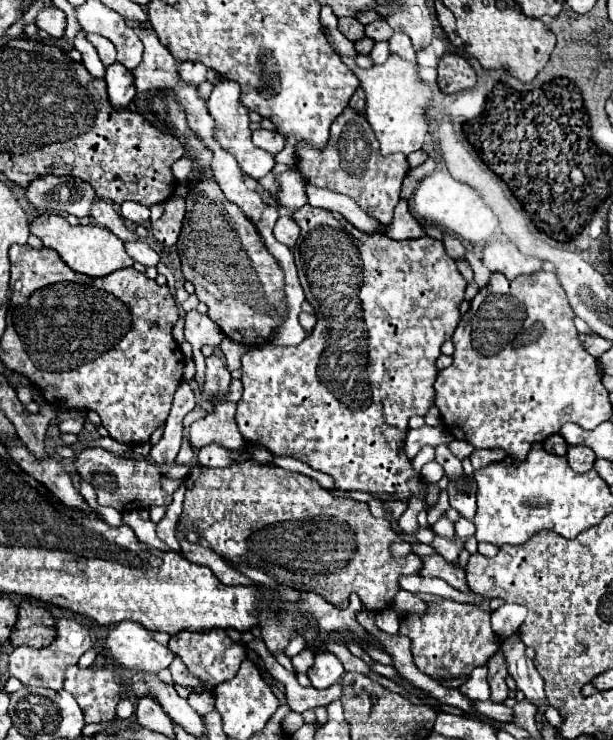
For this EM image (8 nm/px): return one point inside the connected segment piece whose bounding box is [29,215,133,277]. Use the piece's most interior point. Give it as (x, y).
(89, 249)

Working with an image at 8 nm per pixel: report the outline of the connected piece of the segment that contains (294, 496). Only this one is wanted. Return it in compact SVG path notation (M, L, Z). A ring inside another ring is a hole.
M253 461L231 465L227 469L207 469L203 465L195 465L185 477L185 485L187 493L179 525L189 541L203 545L205 539L205 545L211 551L219 553L235 567L249 565L259 569L271 575L277 583L289 585L297 591L317 593L339 609L347 609L349 595L357 593L365 609L381 611L385 605L389 607L393 603L393 597L399 591L399 577L415 575L421 569L421 559L415 553L403 559L391 557L389 545L399 535L393 533L387 519L373 517L367 503L353 501L349 497L335 499L331 491L319 487L317 481L301 473L285 471L275 465L255 465ZM287 527L297 527L297 537Z

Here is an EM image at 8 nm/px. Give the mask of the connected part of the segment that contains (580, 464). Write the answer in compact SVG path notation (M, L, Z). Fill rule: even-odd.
M577 445L577 447L569 447L569 451L567 451L567 461L569 461L571 469L577 471L577 473L587 473L587 471L591 471L595 459L597 459L597 457L595 457L593 449L589 449L589 447Z

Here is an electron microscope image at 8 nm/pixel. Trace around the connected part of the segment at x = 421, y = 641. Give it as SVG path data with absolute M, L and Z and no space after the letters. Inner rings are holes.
M419 593L417 597L427 603L427 611L423 615L403 617L399 635L407 635L411 639L413 663L431 679L445 681L467 675L477 665L485 665L493 657L493 653L499 651L499 639L491 629L489 611L427 593Z

